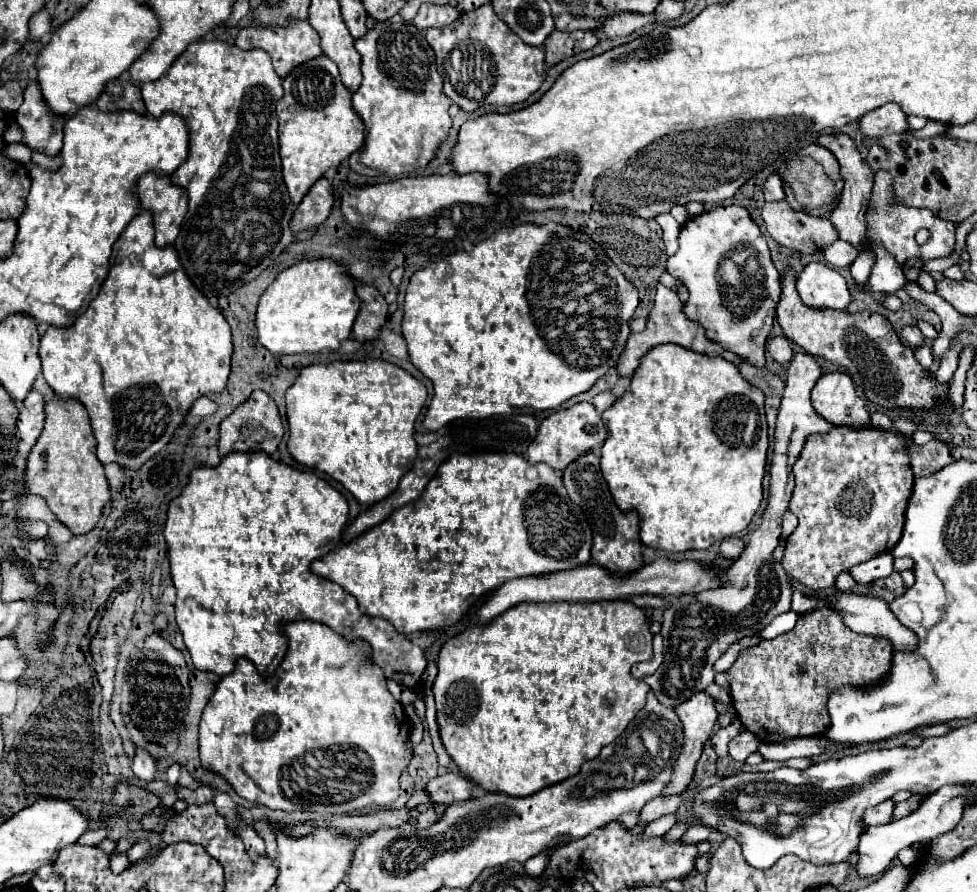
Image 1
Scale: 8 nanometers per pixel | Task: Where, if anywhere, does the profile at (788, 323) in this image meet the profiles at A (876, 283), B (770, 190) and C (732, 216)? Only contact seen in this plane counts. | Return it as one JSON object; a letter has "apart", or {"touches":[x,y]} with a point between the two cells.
{"A":"apart","B":"apart","C":{"touches":[778,299]}}

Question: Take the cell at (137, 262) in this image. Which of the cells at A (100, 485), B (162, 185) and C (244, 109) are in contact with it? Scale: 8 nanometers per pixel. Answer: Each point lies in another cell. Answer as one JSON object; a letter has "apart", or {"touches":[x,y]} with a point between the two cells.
{"A":{"touches":[89,421]},"B":{"touches":[153,230]},"C":{"touches":[190,279]}}

